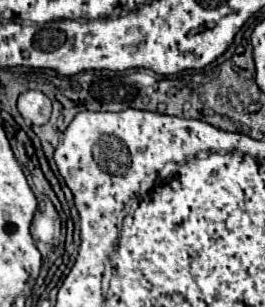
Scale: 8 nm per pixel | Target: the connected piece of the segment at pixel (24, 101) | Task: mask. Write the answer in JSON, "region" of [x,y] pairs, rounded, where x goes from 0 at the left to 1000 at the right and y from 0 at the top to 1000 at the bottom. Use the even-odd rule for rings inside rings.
{"region":[[[98,296],[68,316],[68,362],[121,407],[166,407],[189,388],[196,336],[151,296]]]}

